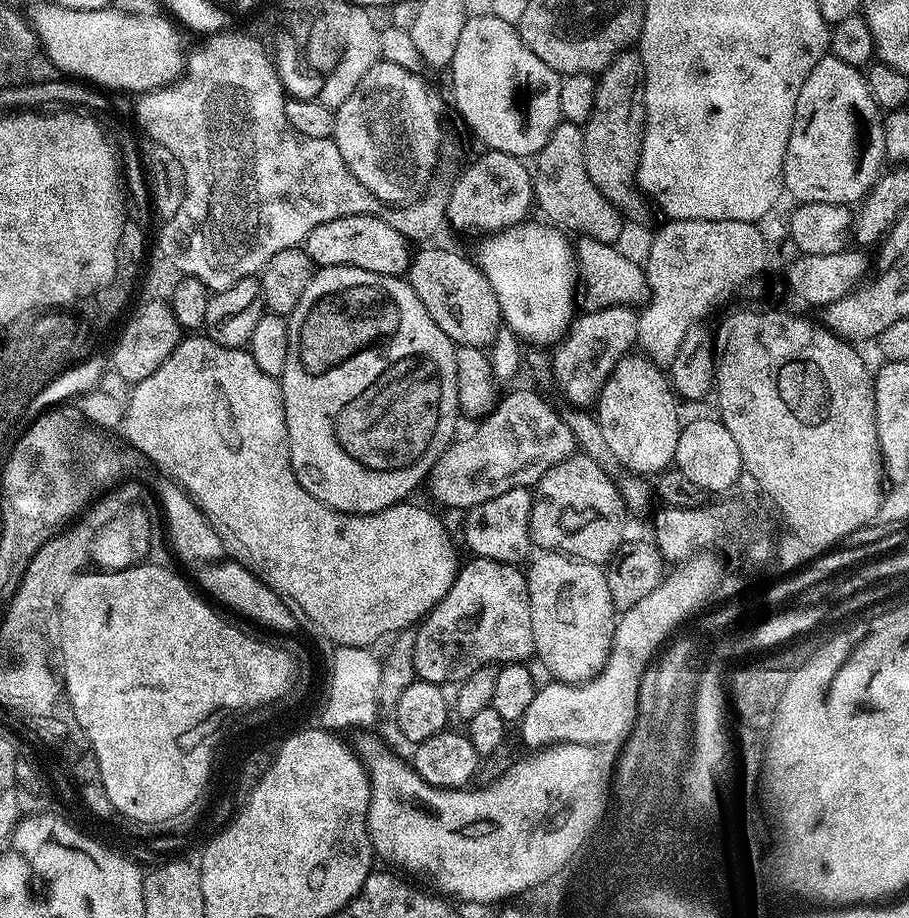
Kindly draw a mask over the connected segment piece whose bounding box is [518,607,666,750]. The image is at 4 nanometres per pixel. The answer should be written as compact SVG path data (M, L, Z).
M636 607L623 609L607 664L592 676L587 687L552 688L549 683L537 687L530 706L526 706L526 714L518 722L520 736L529 749L539 750L549 744L577 744L580 740L596 740L600 746L607 746L615 740L615 744L624 740L635 721L638 686L645 679L644 664L661 651L662 646L656 640L661 644L666 640L666 634L656 624L640 628L640 636L632 636L636 632L636 616L641 612Z

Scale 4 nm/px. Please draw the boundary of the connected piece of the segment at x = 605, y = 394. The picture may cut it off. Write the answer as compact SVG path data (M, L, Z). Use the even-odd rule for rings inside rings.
M629 354L619 360L594 405L594 419L621 469L664 470L673 463L682 427L676 403L678 397L672 390L669 377L655 364L638 354Z

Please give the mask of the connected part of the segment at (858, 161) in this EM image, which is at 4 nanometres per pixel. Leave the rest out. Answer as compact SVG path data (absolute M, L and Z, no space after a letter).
M823 56L818 66L810 70L810 78L806 78L802 94L798 94L794 126L790 130L784 159L784 192L792 195L793 201L805 204L830 202L852 206L863 201L881 175L880 167L886 164L884 118L885 113L870 94L865 73L854 66L846 66L846 62L836 56Z

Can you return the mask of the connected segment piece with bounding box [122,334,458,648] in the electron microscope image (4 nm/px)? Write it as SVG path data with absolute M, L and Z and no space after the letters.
M207 334L185 335L179 346L170 354L170 358L166 358L166 362L162 362L162 366L158 366L158 370L154 370L150 378L138 381L131 389L128 409L122 425L123 432L125 436L123 439L125 441L128 439L138 451L166 472L164 474L179 484L212 524L219 526L228 536L232 535L244 547L245 554L249 556L247 559L256 575L264 583L269 584L275 592L279 592L285 601L291 602L301 613L304 611L333 640L333 645L345 648L368 648L383 636L388 638L404 628L419 625L433 605L448 593L450 586L456 580L458 571L456 548L452 545L447 532L449 529L440 516L436 517L434 513L419 508L418 505L412 504L413 502L401 502L381 512L365 516L346 514L318 502L314 494L303 488L292 469L292 455L288 449L286 430L286 410L280 381L277 377L266 374L266 370L262 370L262 366L258 366L258 362L254 362L254 358L244 348L227 348L211 340Z

